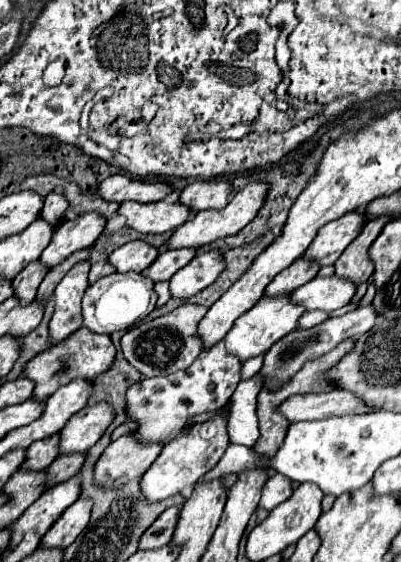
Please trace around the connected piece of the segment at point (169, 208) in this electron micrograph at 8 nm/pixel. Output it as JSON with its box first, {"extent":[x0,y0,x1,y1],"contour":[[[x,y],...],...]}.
{"extent":[119,200,191,234],"contour":[[[167,200],[153,204],[123,202],[119,214],[127,218],[129,228],[141,234],[163,234],[167,230],[175,230],[177,226],[185,224],[191,214],[191,208],[183,206],[181,202],[167,204]]]}

